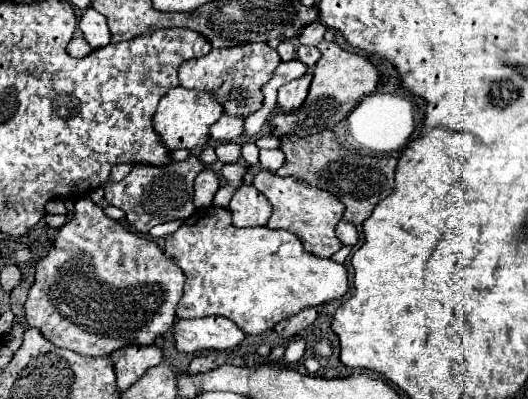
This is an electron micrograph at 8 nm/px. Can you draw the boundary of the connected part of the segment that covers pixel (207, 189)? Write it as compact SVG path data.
M203 169L197 177L195 177L195 207L201 209L201 207L209 207L213 203L213 197L219 189L219 179L217 175L211 171L211 169Z

